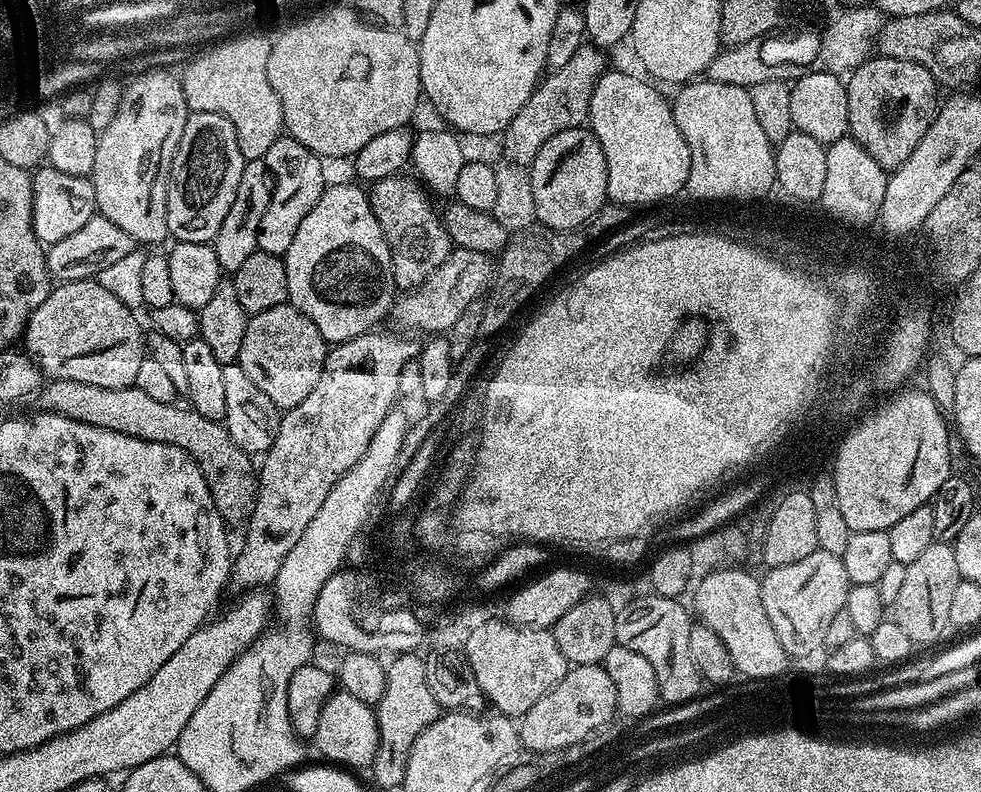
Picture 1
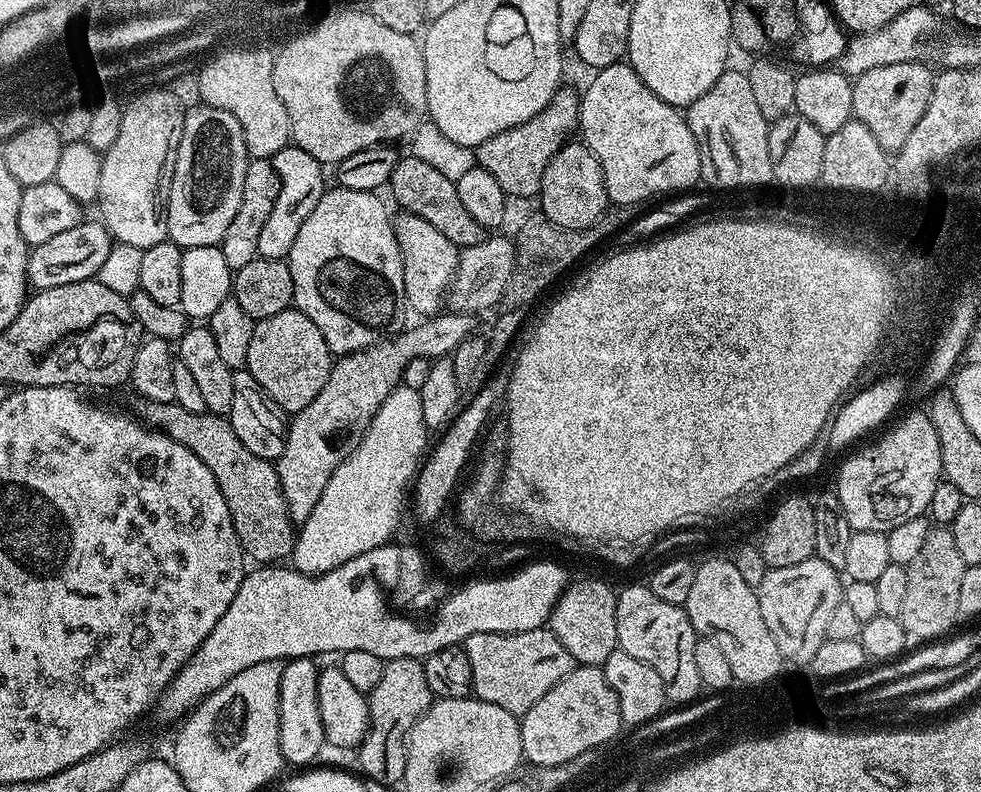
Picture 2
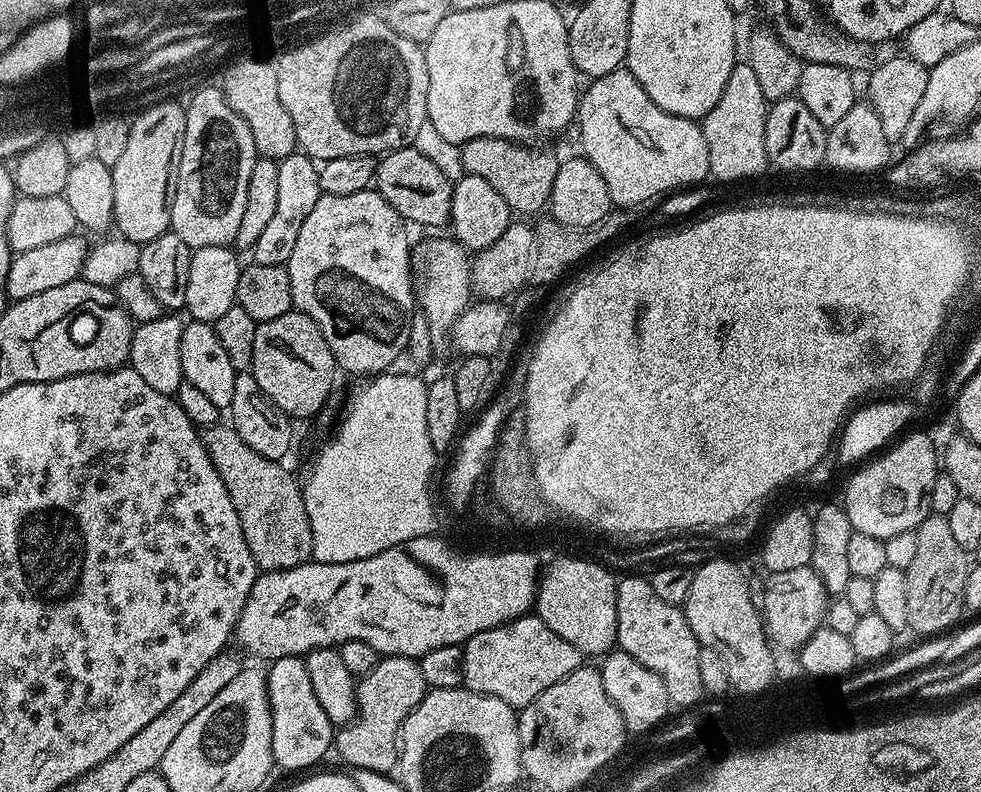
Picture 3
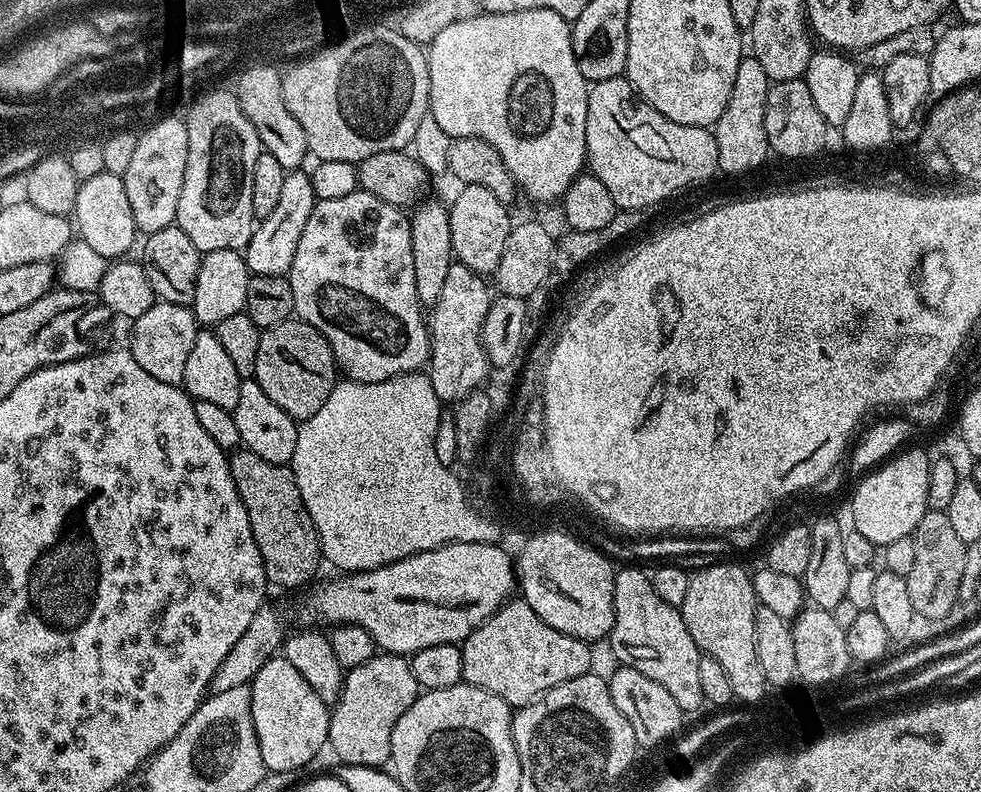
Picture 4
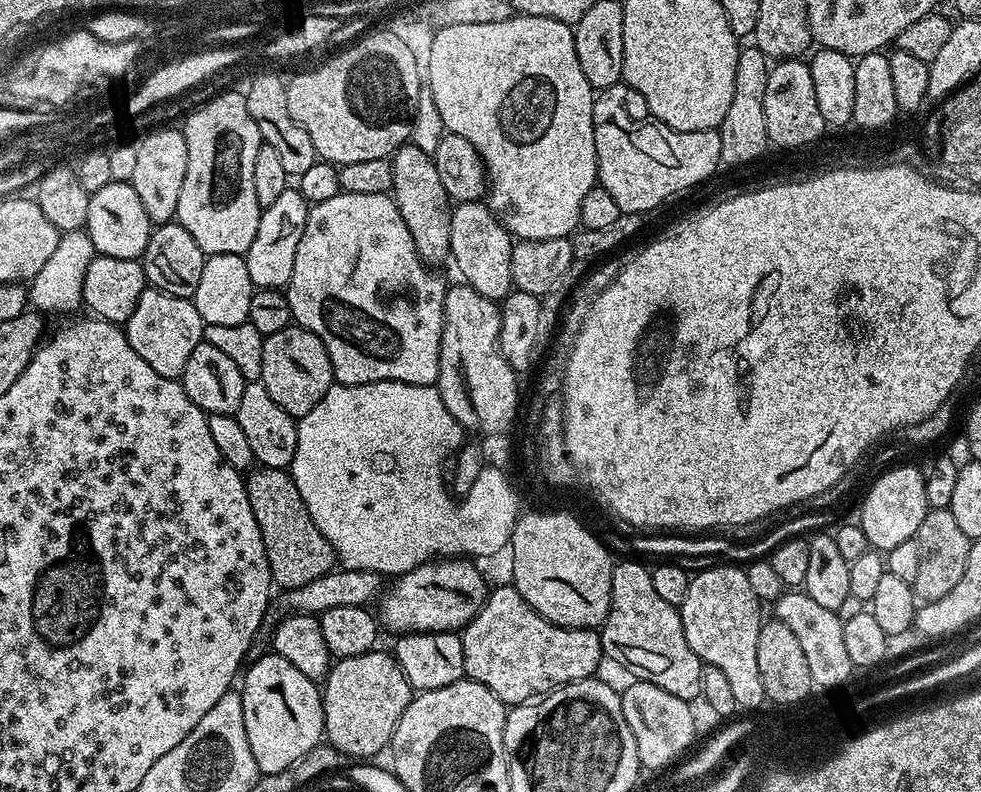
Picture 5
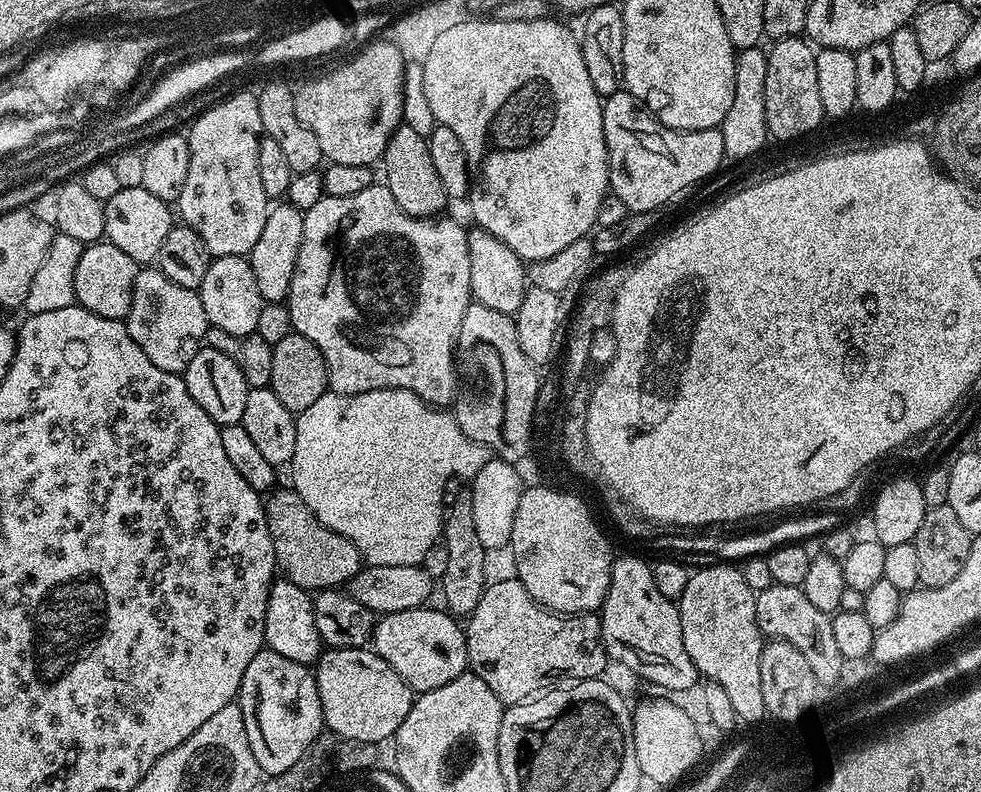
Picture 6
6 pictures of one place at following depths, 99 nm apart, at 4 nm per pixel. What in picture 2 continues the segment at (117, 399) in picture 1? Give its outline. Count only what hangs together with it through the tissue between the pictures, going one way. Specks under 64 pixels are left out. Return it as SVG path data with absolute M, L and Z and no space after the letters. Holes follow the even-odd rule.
M143 398L135 402L135 415L147 427L165 432L176 442L182 442L182 446L186 446L190 454L198 454L198 458L202 458L202 466L214 474L214 482L218 482L218 490L222 490L222 498L226 498L226 510L230 510L245 557L252 559L253 556L260 566L287 561L296 545L297 533L282 494L275 463L246 450L238 434L234 434L234 426L227 416L215 416L210 411L182 410L182 406L174 402L154 402Z

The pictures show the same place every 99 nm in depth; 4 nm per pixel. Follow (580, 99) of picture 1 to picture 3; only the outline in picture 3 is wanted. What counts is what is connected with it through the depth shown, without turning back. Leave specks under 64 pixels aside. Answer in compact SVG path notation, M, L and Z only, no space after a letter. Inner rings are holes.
M489 136L467 140L466 143L460 145L462 166L465 173L474 178L482 178L485 182L490 182L490 186L494 186L494 190L498 190L498 194L502 194L502 198L506 198L506 206L516 214L520 214L520 212L540 212L543 208L545 211L549 207L548 199L552 193L554 178L558 174L561 161L556 160L556 156L552 152L536 151L540 150L529 150L527 147L515 144L512 140L499 140Z

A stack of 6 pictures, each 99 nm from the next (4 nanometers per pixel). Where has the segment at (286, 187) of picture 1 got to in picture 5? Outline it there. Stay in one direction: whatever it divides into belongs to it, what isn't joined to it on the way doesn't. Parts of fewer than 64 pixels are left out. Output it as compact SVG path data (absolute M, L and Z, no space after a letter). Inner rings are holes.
M290 186L269 208L263 209L258 222L258 234L250 242L250 250L243 253L246 270L250 270L253 289L287 289L290 274L294 274L294 254L298 254L298 242L302 242L302 230L306 230L306 218L310 205L299 187Z

